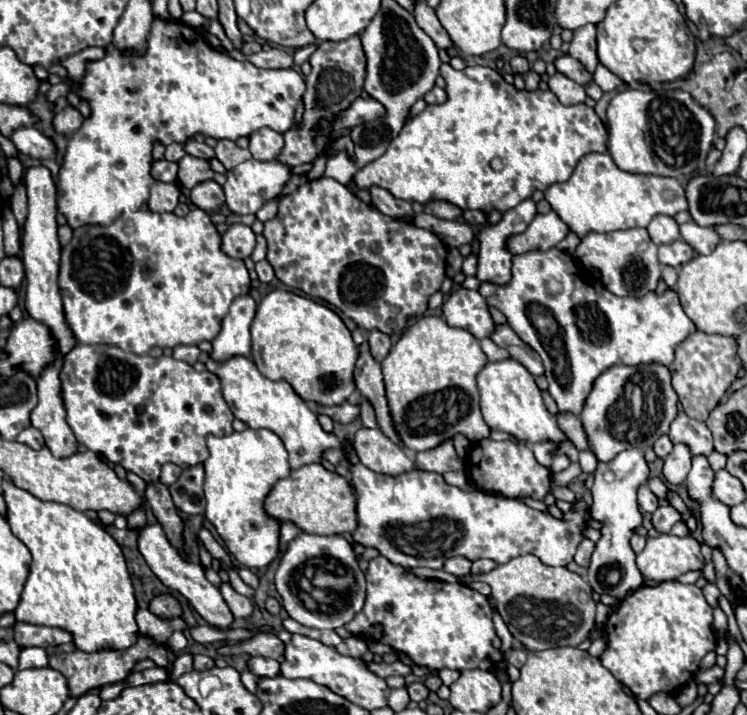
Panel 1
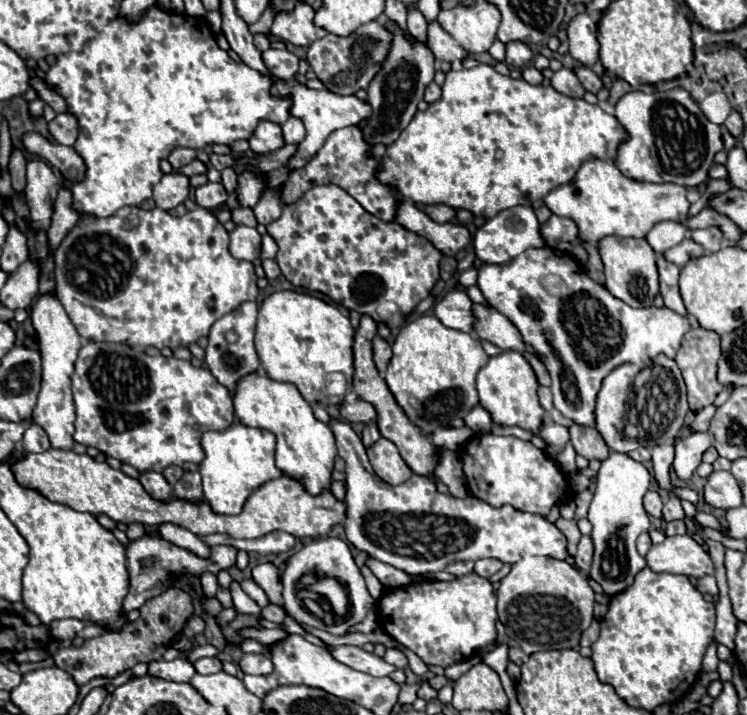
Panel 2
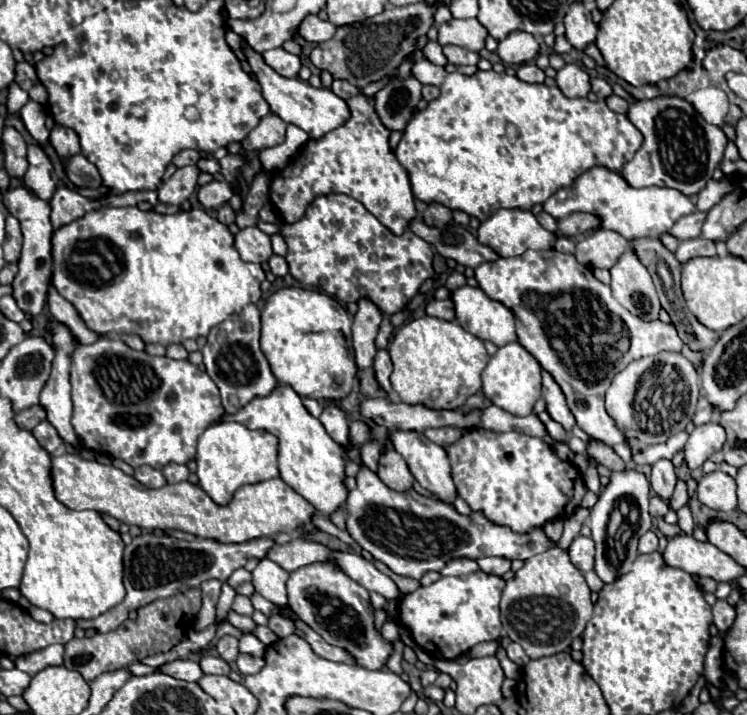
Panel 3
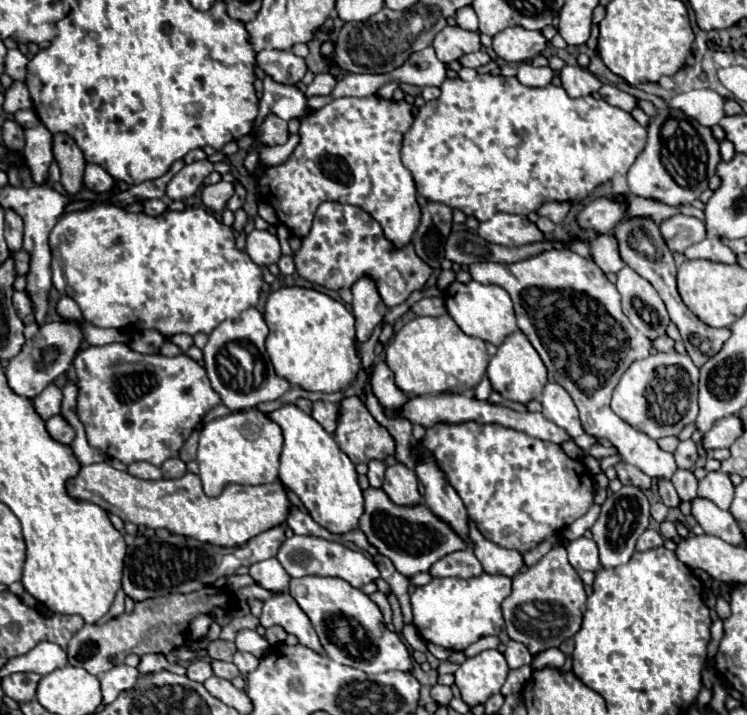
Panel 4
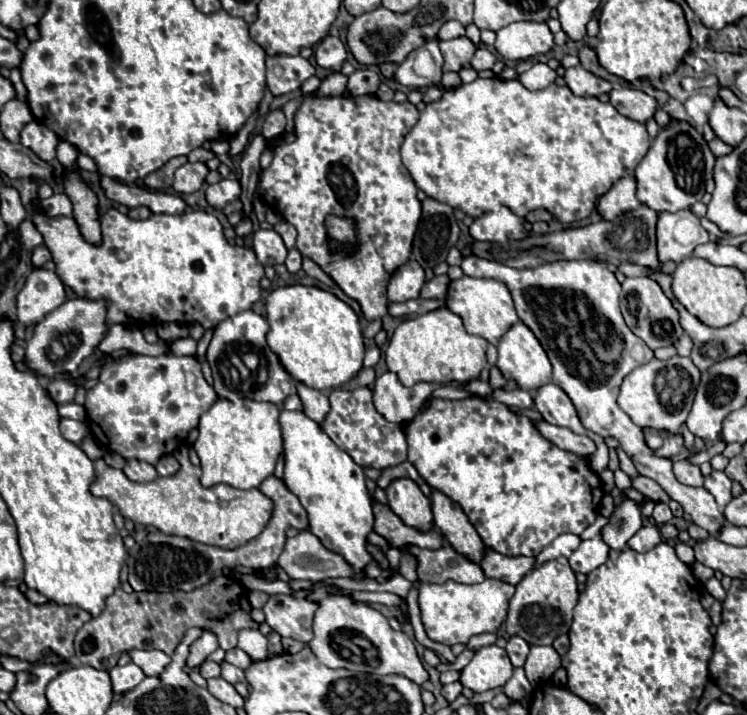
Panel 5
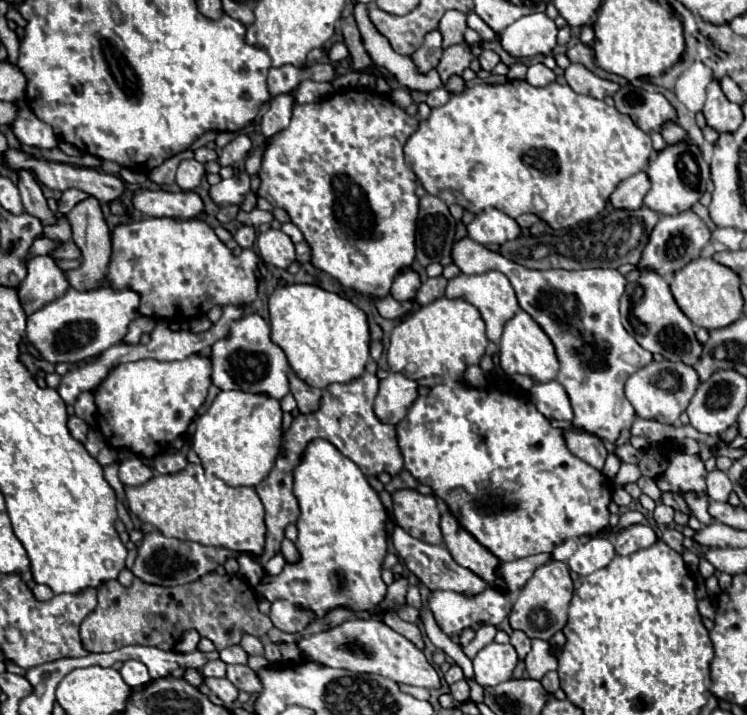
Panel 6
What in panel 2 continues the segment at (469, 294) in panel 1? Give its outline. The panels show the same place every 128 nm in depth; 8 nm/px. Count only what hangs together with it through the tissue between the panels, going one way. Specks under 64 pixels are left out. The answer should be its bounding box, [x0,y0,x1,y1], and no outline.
[434,290,474,332]

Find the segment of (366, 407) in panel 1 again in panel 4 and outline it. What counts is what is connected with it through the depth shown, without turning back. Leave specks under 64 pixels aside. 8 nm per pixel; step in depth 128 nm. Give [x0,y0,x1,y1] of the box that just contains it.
[368,460,388,488]

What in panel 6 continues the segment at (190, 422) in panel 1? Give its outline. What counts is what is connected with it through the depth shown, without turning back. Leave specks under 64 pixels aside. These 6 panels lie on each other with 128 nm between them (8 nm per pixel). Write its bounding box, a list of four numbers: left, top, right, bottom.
[96,354,212,456]

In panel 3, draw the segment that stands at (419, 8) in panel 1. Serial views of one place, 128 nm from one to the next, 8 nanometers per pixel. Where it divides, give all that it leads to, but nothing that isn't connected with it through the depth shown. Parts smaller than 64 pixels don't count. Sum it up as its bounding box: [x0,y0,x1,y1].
[444,46,480,66]

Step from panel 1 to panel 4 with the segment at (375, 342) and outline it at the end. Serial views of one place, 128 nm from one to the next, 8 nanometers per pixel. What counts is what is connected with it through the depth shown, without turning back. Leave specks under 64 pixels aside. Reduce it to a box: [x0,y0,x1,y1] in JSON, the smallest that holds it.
[372,362,410,408]

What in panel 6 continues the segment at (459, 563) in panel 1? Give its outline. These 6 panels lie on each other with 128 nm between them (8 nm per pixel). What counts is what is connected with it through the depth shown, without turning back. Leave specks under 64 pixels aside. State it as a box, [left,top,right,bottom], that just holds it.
[392,524,488,596]

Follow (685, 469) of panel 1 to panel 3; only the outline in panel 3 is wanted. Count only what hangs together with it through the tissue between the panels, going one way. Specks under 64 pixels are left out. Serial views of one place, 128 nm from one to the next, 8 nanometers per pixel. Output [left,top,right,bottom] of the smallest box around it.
[684,422,726,468]

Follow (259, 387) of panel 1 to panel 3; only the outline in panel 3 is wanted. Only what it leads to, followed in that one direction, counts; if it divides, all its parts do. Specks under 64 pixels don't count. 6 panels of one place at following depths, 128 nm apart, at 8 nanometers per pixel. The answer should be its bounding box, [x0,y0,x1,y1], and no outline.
[221,386,348,516]

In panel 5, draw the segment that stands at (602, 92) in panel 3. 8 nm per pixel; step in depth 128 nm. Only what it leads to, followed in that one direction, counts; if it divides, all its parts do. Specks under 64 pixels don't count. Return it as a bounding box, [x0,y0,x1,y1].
[610,88,658,124]

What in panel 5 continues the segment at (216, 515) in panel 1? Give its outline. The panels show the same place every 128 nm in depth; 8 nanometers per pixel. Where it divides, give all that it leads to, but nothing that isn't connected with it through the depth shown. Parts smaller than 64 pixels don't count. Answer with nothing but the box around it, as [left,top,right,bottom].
[194,398,282,490]

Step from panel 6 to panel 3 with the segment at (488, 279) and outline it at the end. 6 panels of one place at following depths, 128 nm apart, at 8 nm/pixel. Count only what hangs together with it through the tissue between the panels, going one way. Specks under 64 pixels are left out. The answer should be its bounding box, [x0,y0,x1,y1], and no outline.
[452,286,516,346]

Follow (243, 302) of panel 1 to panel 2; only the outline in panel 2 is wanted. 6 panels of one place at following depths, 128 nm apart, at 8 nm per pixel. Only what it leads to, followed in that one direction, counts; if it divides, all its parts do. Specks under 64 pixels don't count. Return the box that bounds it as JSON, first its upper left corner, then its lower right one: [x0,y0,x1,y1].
[206,302,260,396]

